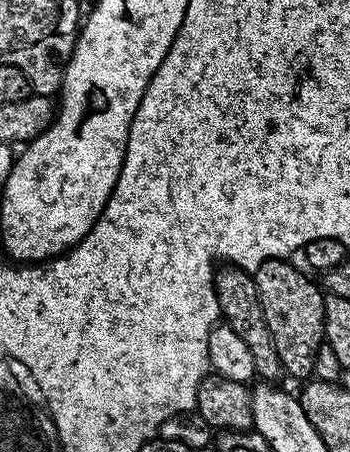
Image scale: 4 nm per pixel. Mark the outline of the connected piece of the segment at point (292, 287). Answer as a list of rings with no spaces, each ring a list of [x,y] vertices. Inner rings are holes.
[[[276,259],[261,263],[253,271],[255,286],[259,292],[259,302],[265,311],[265,323],[271,332],[273,343],[277,347],[277,355],[283,364],[283,372],[289,378],[303,377],[307,379],[313,373],[313,350],[324,344],[323,306],[324,290],[306,277],[302,268],[298,269],[287,259]]]

